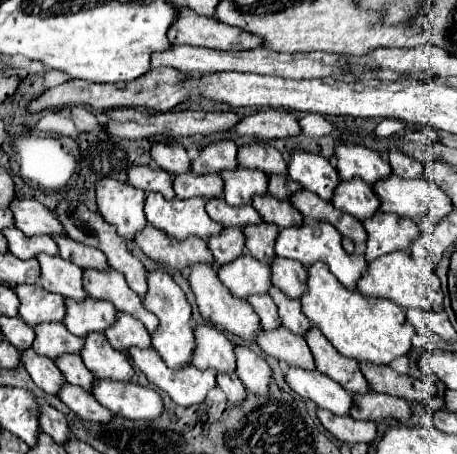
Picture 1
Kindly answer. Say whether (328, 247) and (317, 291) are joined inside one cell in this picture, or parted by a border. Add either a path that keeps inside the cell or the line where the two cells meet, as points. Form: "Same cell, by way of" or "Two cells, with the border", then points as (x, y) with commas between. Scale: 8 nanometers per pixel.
Two cells, with the border (307, 268), (312, 267), (314, 263), (325, 263), (342, 285), (345, 285), (350, 291), (357, 290)

